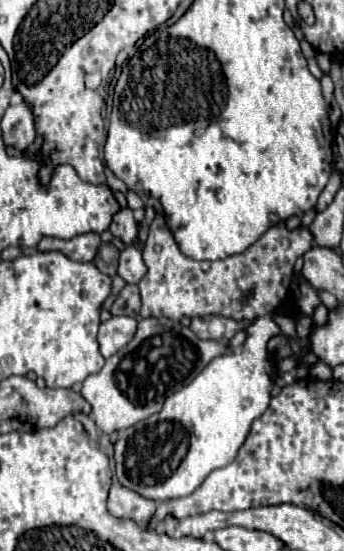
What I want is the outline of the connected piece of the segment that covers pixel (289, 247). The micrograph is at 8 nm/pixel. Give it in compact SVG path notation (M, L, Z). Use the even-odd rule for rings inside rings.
M157 213L143 249L143 261L149 271L139 281L143 303L141 317L147 319L153 315L179 321L181 317L225 315L235 321L251 321L259 315L271 313L285 301L287 289L293 281L293 265L313 247L313 241L315 237L309 227L289 231L285 225L273 225L257 243L239 255L221 261L195 261L179 251L175 237L165 223L165 215ZM249 289L255 289L253 297L247 297Z

